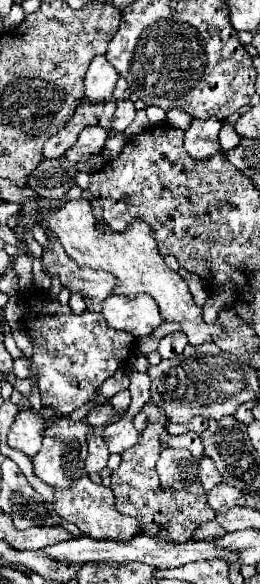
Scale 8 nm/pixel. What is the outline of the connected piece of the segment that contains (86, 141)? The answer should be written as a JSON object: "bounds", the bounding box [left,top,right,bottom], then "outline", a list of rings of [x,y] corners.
{"bounds":[67,126,107,164],"outline":[[[87,126],[81,134],[79,140],[75,142],[73,148],[67,150],[67,160],[77,164],[81,162],[85,156],[89,154],[99,154],[103,150],[107,138],[107,130],[105,128],[97,128],[97,126]]]}

